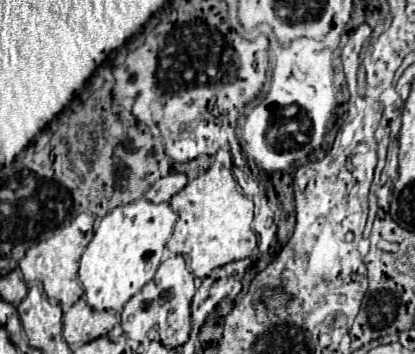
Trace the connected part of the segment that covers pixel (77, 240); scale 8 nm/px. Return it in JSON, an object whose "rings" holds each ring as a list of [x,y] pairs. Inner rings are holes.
{"rings":[[[80,213],[60,233],[56,233],[50,239],[34,245],[32,249],[28,249],[26,255],[24,255],[24,259],[18,263],[24,279],[28,283],[40,281],[42,287],[44,287],[44,291],[46,291],[46,295],[50,299],[54,299],[56,303],[60,303],[64,311],[68,307],[72,307],[82,297],[82,285],[78,283],[78,261],[80,261],[82,251],[86,249],[86,245],[92,239],[92,229],[94,229],[94,215]]]}

